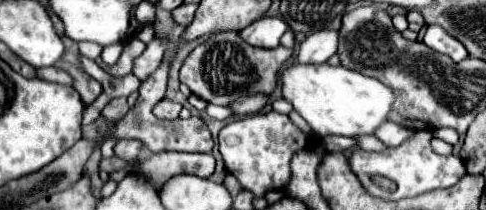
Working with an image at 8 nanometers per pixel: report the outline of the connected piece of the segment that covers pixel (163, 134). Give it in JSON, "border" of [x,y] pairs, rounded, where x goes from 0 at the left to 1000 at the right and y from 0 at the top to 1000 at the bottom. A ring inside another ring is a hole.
{"border":[[[333,290],[333,310],[325,319],[321,357],[309,357],[309,376],[292,386],[288,405],[288,462],[280,481],[280,500],[255,548],[255,567],[247,567],[235,605],[226,605],[214,643],[214,662],[235,652],[239,671],[247,662],[292,662],[292,681],[300,681],[300,700],[313,729],[329,729],[329,719],[391,719],[391,729],[436,729],[436,643],[424,605],[424,586],[412,557],[391,557],[391,567],[362,567],[362,576],[325,576],[325,557],[317,557],[313,510],[337,467],[346,386],[346,290]]]}

